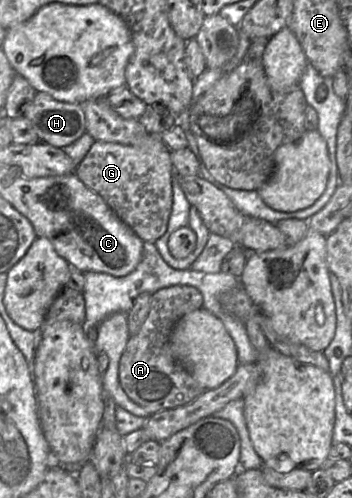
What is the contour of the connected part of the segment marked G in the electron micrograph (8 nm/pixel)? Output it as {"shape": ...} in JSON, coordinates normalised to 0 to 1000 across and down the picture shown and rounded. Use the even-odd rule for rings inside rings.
{"shape":[[[423,271],[406,287],[389,291],[347,291],[321,285],[270,283],[239,319],[224,327],[213,339],[219,355],[261,384],[284,392],[318,424],[338,436],[338,440],[358,450],[406,486],[438,488],[449,478],[463,474],[474,462],[477,442],[489,420],[489,376],[486,376],[486,345],[489,329],[483,319],[483,301],[457,281],[455,271]]]}

